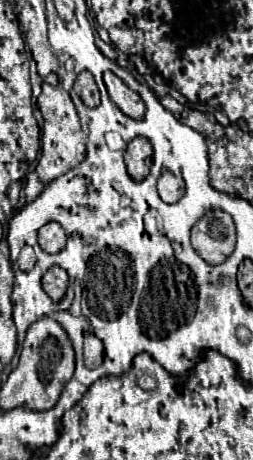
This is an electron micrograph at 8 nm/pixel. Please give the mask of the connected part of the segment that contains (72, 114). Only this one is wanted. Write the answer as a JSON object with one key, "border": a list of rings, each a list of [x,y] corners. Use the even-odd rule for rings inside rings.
{"border":[[[42,82],[42,94],[36,100],[44,123],[42,125],[42,152],[40,152],[40,160],[34,172],[28,172],[26,176],[26,202],[32,202],[48,182],[52,182],[54,178],[62,176],[64,172],[68,172],[70,168],[74,168],[76,164],[80,164],[86,156],[86,138],[82,134],[80,128],[80,118],[76,114],[76,108],[68,96],[68,92],[60,86],[50,86],[46,82]]]}

